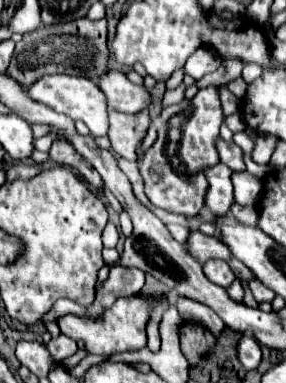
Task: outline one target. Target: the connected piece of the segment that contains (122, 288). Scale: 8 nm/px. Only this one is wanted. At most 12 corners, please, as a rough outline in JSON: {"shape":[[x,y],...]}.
{"shape":[[113,266],[89,308],[61,298],[51,310],[97,316],[115,298],[135,296],[145,272]]}

